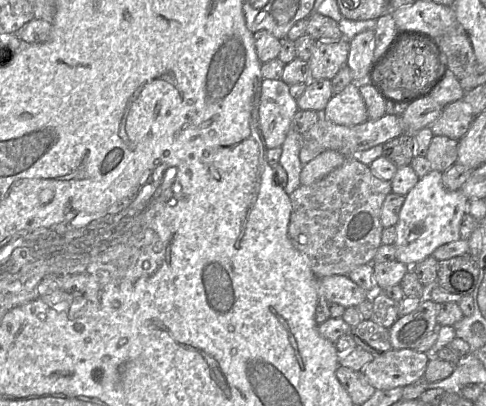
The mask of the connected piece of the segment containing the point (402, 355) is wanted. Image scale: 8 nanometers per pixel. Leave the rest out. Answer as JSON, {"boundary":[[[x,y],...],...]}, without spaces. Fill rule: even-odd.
{"boundary":[[[415,349],[383,352],[366,364],[361,372],[376,390],[406,387],[423,378],[430,355]]]}

